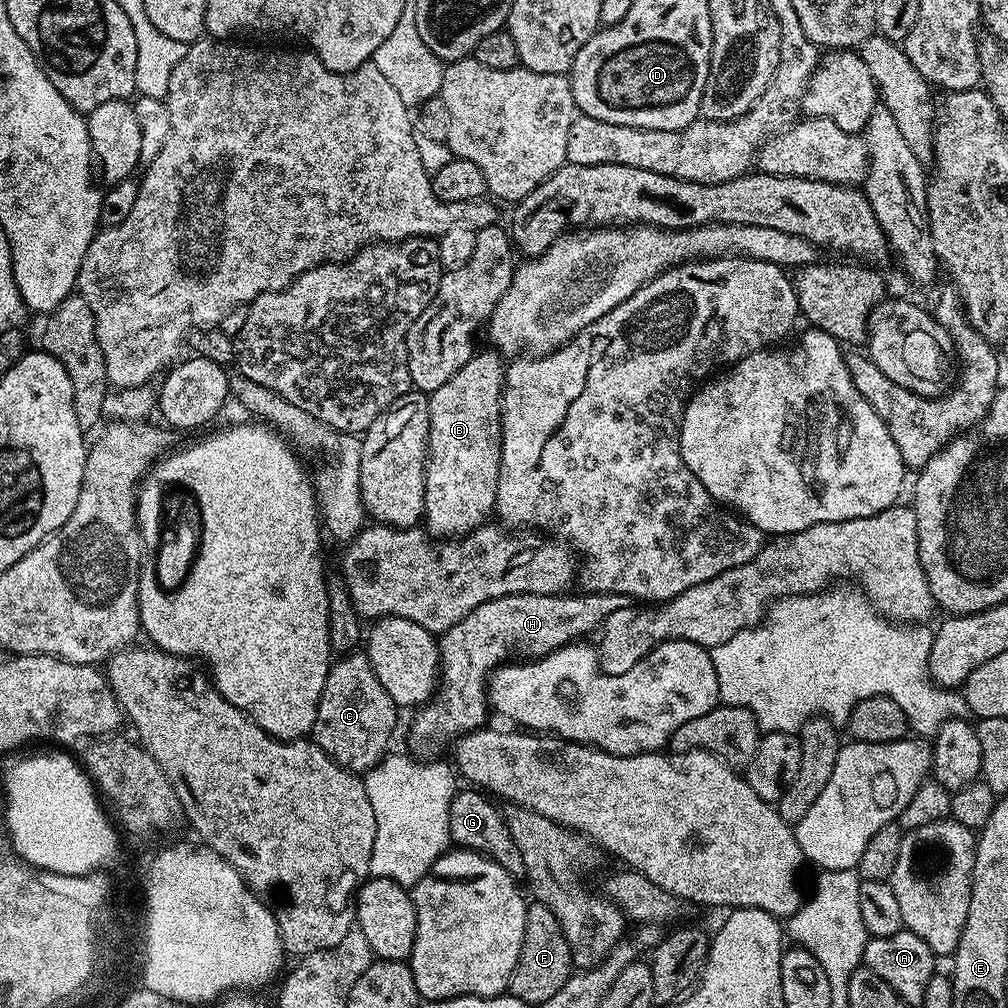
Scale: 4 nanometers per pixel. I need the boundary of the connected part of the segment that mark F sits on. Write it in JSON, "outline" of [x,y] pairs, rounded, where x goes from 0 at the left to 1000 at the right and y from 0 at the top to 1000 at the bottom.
{"outline":[[[535,895],[525,896],[518,942],[514,946],[508,969],[504,972],[503,983],[526,998],[535,998],[542,994],[542,990],[554,986],[554,982],[563,973],[568,963],[567,943],[562,935],[562,927],[558,927],[558,919],[554,919],[554,911],[546,907],[542,898]]]}

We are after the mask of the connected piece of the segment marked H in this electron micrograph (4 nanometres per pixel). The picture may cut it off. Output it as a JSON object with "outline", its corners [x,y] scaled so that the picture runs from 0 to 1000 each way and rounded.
{"outline":[[[578,585],[572,586],[572,591],[563,591],[567,589],[553,589],[547,591],[546,589],[506,589],[505,591],[499,591],[498,593],[490,593],[489,595],[483,595],[478,597],[478,601],[474,601],[470,605],[466,605],[466,609],[462,609],[462,613],[458,613],[458,617],[454,617],[450,621],[446,621],[439,627],[436,632],[435,638],[437,641],[437,670],[436,683],[432,690],[425,695],[424,698],[420,699],[412,707],[413,710],[409,714],[409,723],[405,726],[405,738],[410,742],[408,745],[412,747],[414,751],[421,752],[424,746],[433,746],[437,742],[437,738],[445,736],[451,736],[456,731],[461,730],[463,726],[468,726],[471,722],[479,722],[485,717],[484,710],[486,711],[486,699],[484,696],[484,673],[486,665],[491,665],[496,662],[497,659],[501,658],[505,654],[504,647],[512,646],[516,653],[531,653],[533,651],[541,651],[542,649],[554,645],[558,641],[566,639],[574,636],[576,633],[583,633],[583,630],[587,626],[590,628],[592,625],[598,624],[600,617],[605,613],[605,609],[609,609],[611,605],[617,605],[618,603],[624,602],[625,595],[622,591],[615,591],[611,587],[581,587]]]}

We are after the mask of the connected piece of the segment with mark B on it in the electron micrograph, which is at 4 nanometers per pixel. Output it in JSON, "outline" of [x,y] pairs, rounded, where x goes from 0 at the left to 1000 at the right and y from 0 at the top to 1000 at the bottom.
{"outline":[[[483,348],[469,351],[446,379],[435,383],[425,393],[427,427],[425,456],[421,460],[419,516],[433,534],[455,534],[469,528],[489,511],[492,503],[502,361],[495,349]]]}

